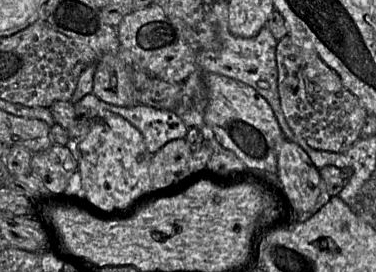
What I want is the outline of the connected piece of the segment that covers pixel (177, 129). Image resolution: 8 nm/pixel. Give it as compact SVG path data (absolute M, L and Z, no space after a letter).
M99 102L99 113L112 112L137 128L143 136L150 154L158 152L172 140L184 139L189 128L174 111L156 109L145 105L130 107L115 106Z

